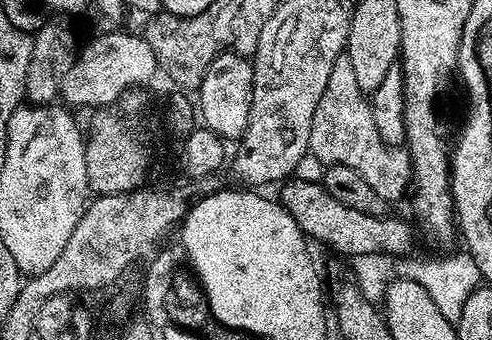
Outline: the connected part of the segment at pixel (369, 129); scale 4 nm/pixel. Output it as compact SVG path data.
M346 55L333 63L333 75L329 75L329 83L325 86L325 95L321 95L321 103L317 103L317 111L313 111L313 131L309 131L309 153L320 161L320 166L344 165L353 167L381 199L388 203L408 192L412 184L411 155L406 148L398 145L387 145L381 135L377 135L377 126L373 123L373 111L368 94L357 87L357 78L353 66Z

